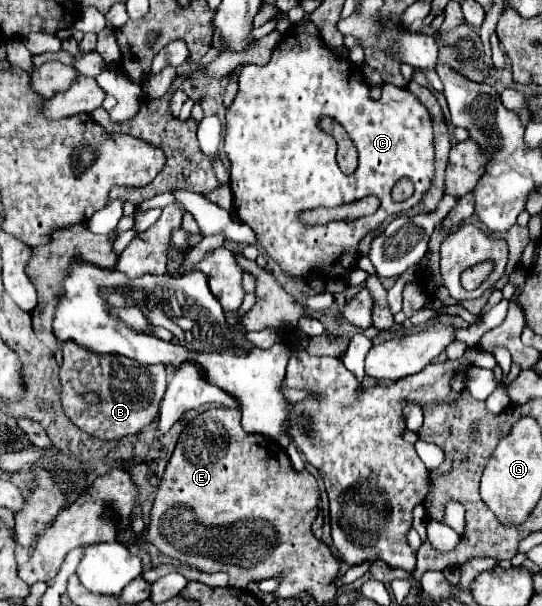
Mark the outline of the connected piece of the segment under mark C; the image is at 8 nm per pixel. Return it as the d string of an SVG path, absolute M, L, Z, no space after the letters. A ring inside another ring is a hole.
M293 25L293 27L285 33L285 37L281 37L281 41L279 41L279 45L273 49L271 61L269 61L267 65L245 65L245 67L243 67L243 73L239 75L239 93L237 93L237 97L233 99L231 107L227 109L223 151L225 151L227 159L231 161L231 191L233 191L233 203L235 203L235 211L237 211L239 219L241 219L243 223L247 223L247 225L257 233L259 245L271 255L271 259L275 259L275 261L281 265L281 269L283 269L285 273L289 273L291 277L295 277L295 279L305 279L305 277L309 277L309 275L311 275L311 277L313 277L313 275L321 275L321 277L325 277L325 279L333 279L333 281L345 279L345 275L349 273L349 269L353 269L355 263L357 263L357 243L361 241L361 237L363 237L365 233L369 233L371 229L377 229L389 215L395 215L395 213L401 213L401 211L413 207L413 205L427 193L427 189L429 189L429 185L431 185L431 177L433 177L433 127L431 127L431 117L429 117L427 109L417 101L417 97L411 95L407 89L399 89L399 87L391 85L391 83L385 83L385 85L383 85L383 95L381 95L381 99L379 99L379 101L373 101L373 99L369 97L369 85L367 85L367 81L361 77L361 67L359 67L359 65L353 65L353 63L347 61L347 59L337 59L337 57L333 57L333 55L327 51L327 47L325 47L325 43L321 41L321 37L305 33L299 25ZM323 115L335 117L335 119L345 127L345 131L347 131L347 135L351 137L351 141L355 143L357 153L359 153L359 165L357 165L355 173L345 175L345 173L339 169L337 159L335 159L335 153L337 153L337 143L335 143L335 139L333 139L331 135L319 131L319 127L317 127L317 119L323 117ZM401 177L411 177L411 181L413 181L413 185L415 185L415 193L413 193L413 197L409 197L407 201L397 203L397 201L391 199L391 187L393 187L393 185L397 183L397 179L401 179ZM367 195L375 195L375 197L381 201L381 207L379 207L373 215L369 215L369 217L361 217L361 219L355 219L355 221L333 221L333 223L315 225L315 227L303 225L303 223L299 223L299 219L297 219L297 215L299 215L301 211L305 211L305 209L337 207L337 205L351 203L351 201L361 199L361 197L367 197Z

